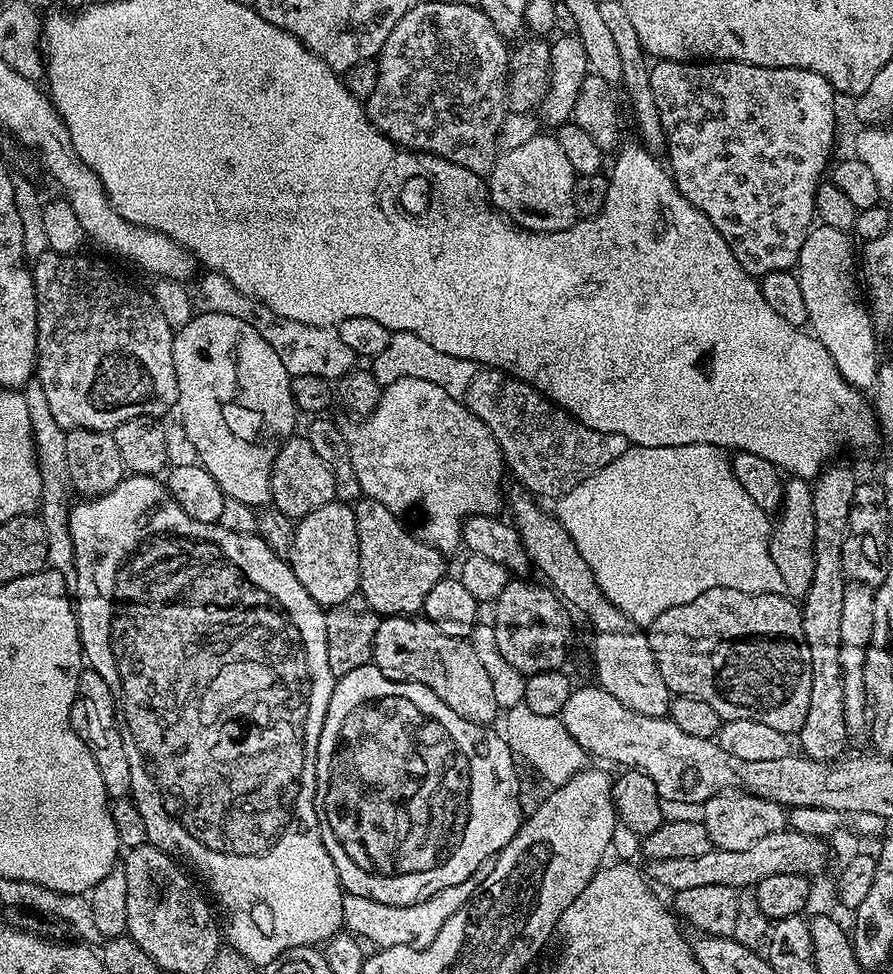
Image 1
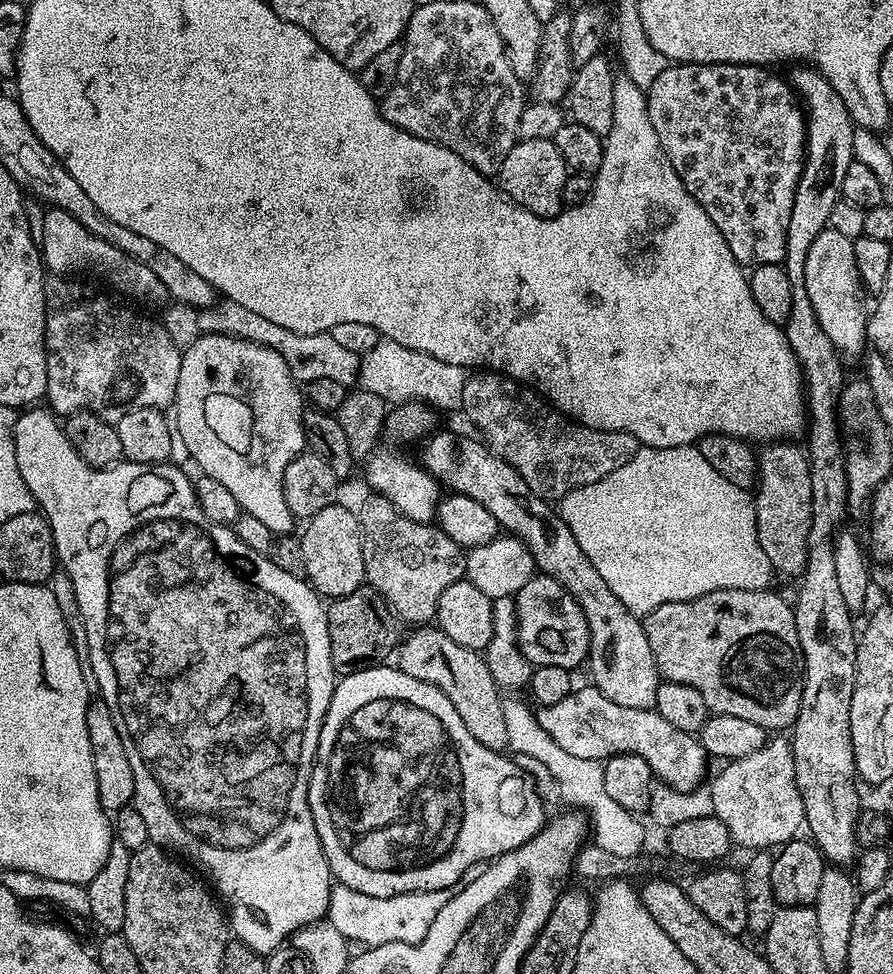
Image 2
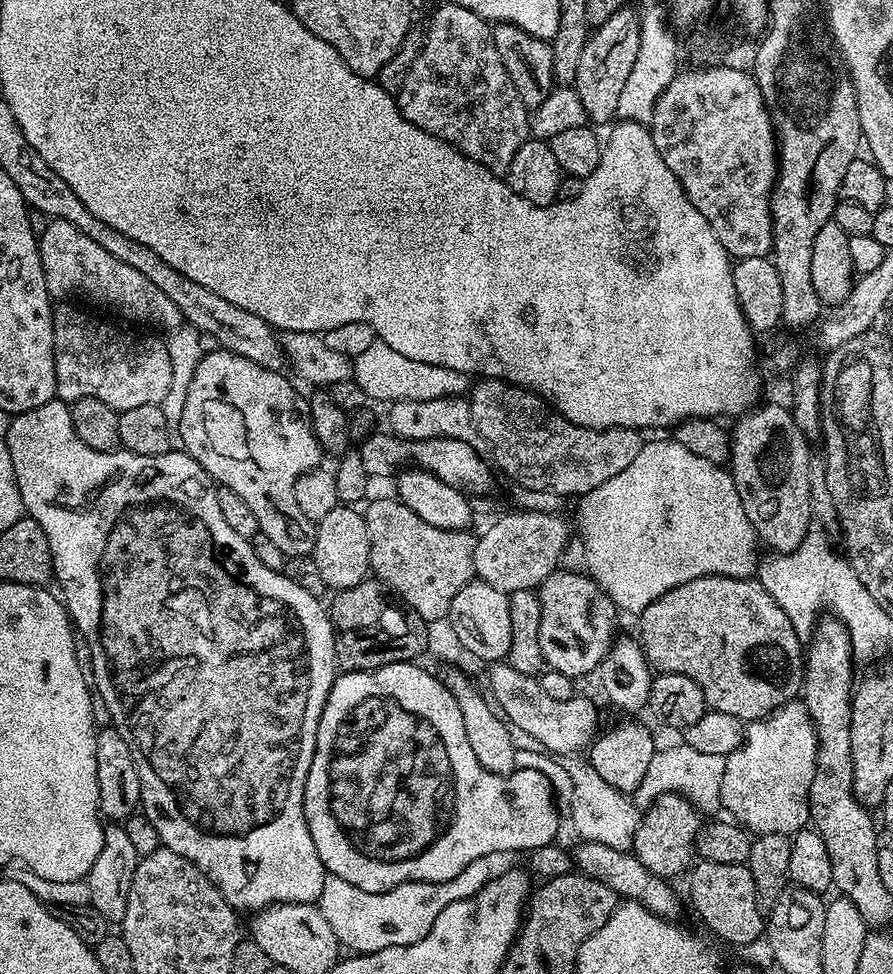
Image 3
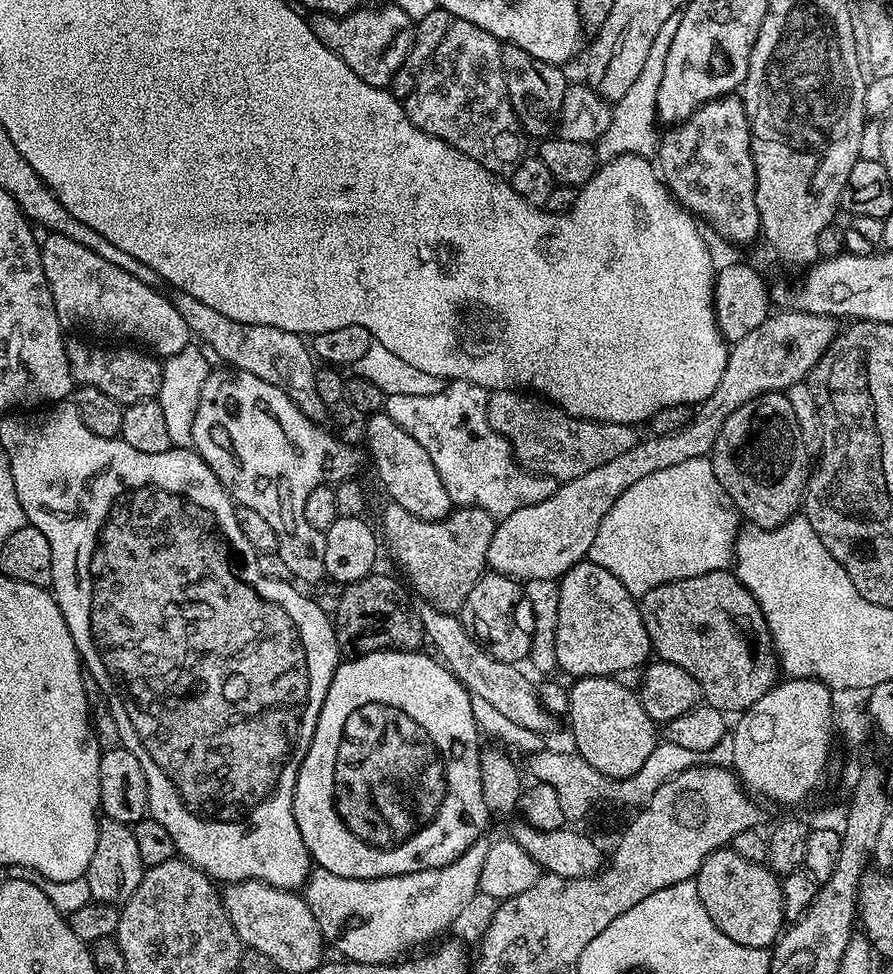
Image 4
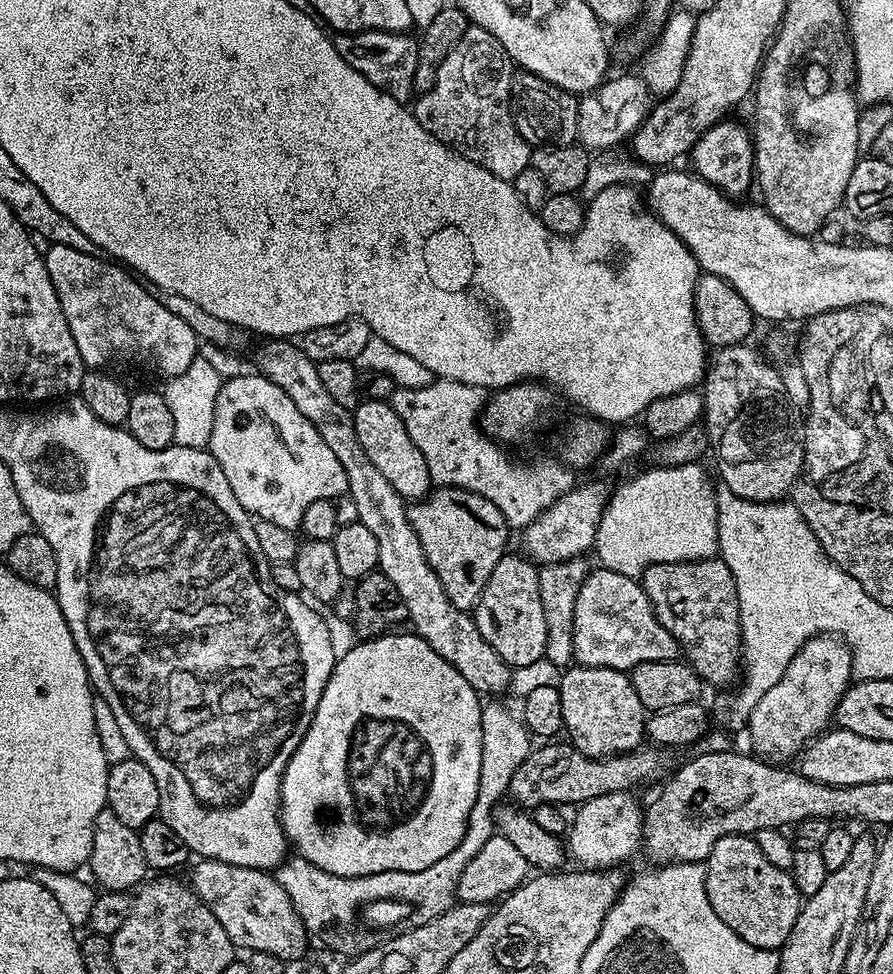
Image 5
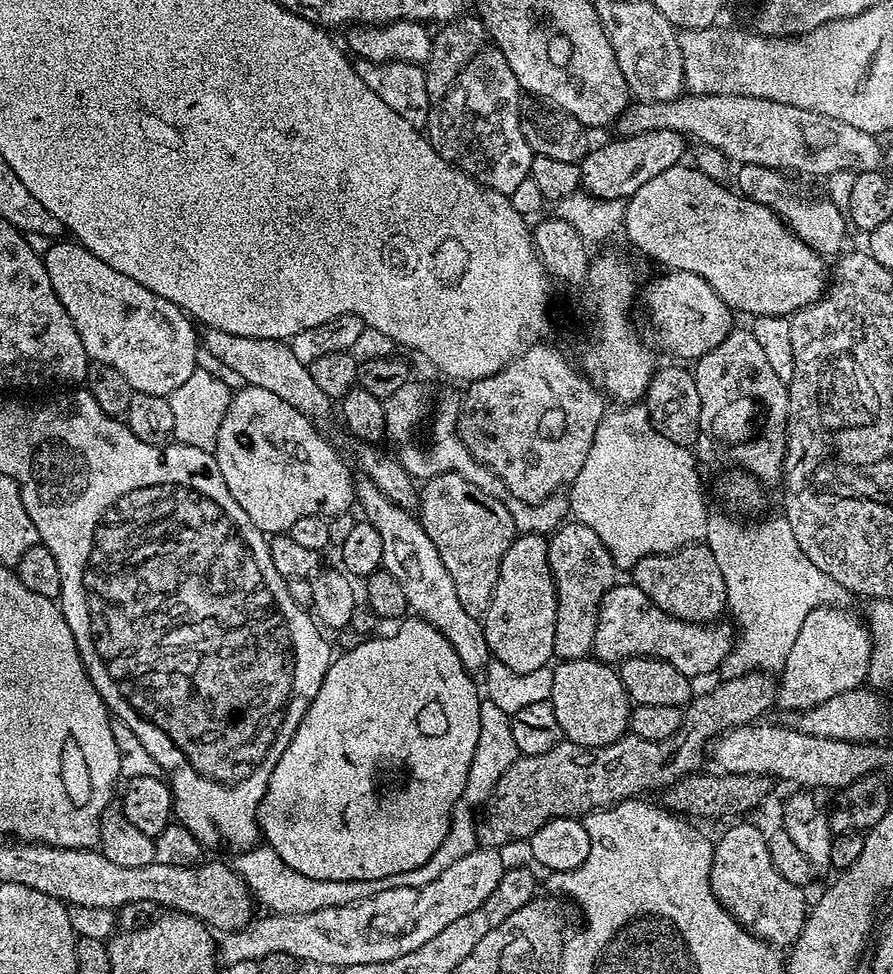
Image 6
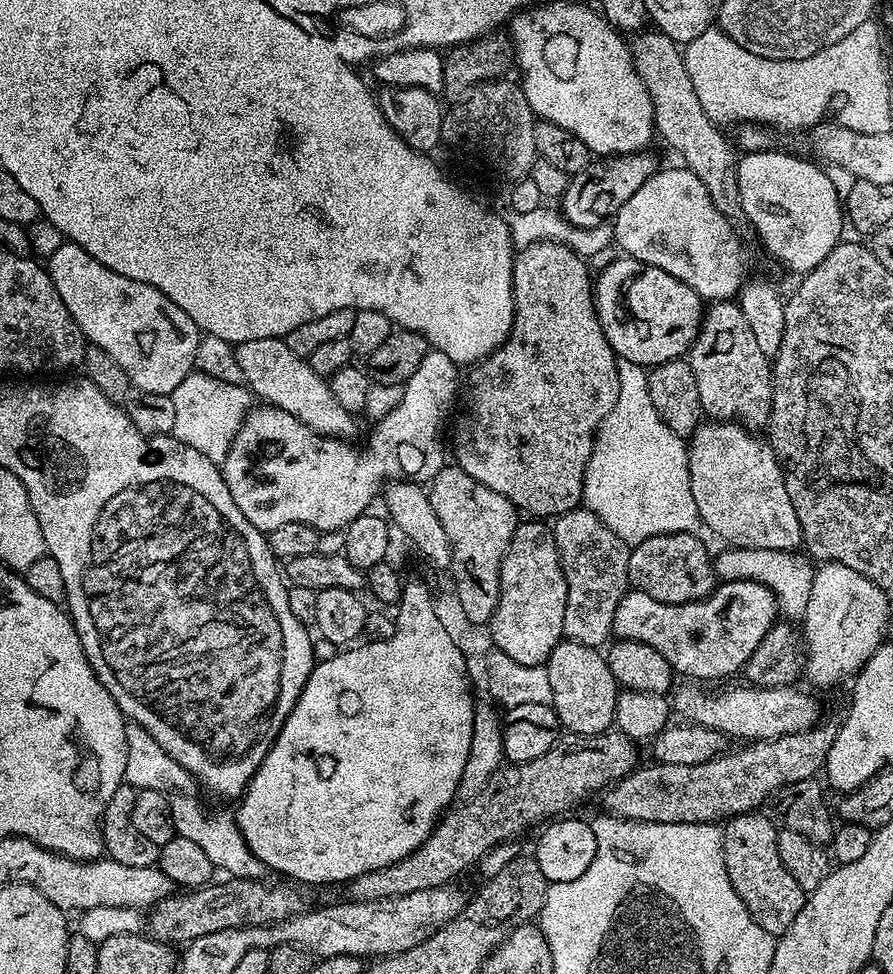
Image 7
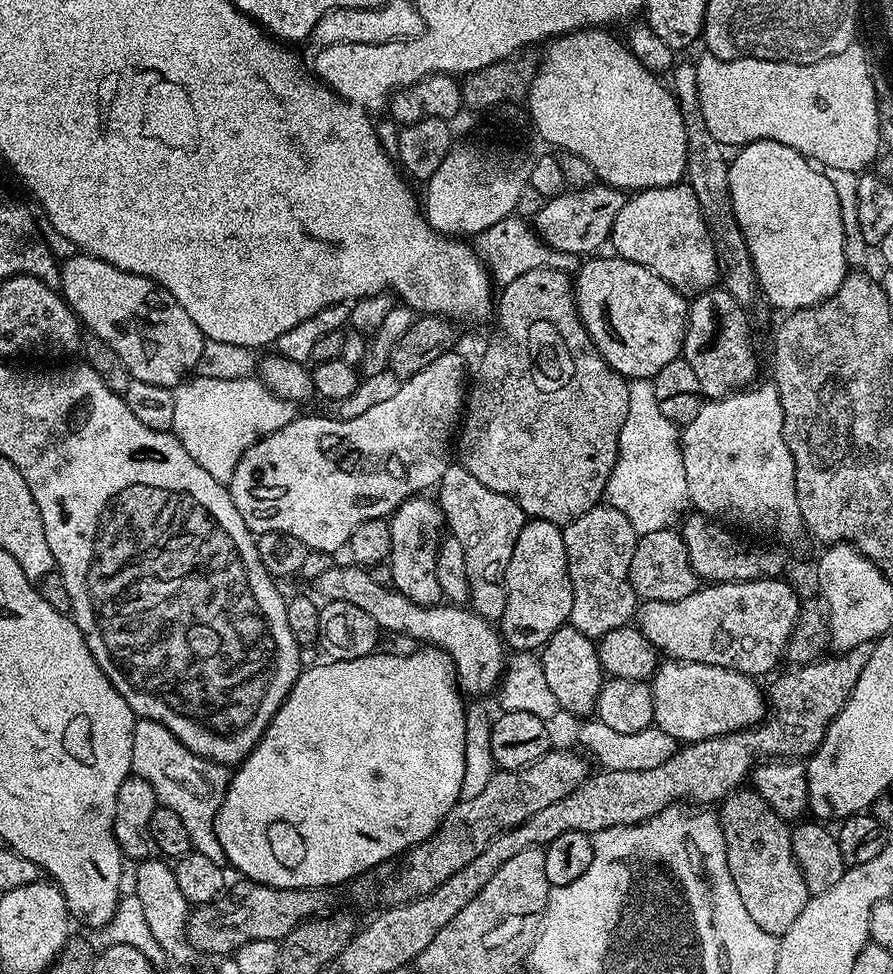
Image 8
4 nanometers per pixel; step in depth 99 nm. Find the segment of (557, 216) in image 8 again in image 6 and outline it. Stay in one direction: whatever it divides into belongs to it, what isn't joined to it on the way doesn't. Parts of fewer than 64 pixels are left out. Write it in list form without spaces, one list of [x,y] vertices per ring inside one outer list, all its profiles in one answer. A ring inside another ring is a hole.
[[[654,129],[636,136],[621,135],[609,144],[593,147],[580,161],[580,182],[583,191],[598,199],[627,201],[638,186],[646,186],[650,178],[670,170],[670,166],[681,163],[684,157],[686,136],[674,129]]]

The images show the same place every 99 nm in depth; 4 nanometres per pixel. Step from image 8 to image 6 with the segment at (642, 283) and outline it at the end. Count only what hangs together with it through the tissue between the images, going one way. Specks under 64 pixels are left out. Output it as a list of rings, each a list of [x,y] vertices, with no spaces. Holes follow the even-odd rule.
[[[668,270],[663,274],[665,276],[650,281],[642,288],[642,300],[644,296],[648,320],[656,331],[656,340],[677,361],[701,360],[710,354],[710,350],[714,350],[714,346],[718,346],[718,342],[725,340],[734,331],[733,309],[722,302],[722,298],[718,298],[714,286],[710,286],[706,278],[690,274],[690,270]]]

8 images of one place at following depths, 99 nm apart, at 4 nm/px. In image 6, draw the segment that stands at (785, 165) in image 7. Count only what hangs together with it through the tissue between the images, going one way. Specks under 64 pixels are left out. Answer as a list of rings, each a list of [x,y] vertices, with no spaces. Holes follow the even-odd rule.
[[[742,164],[739,165],[738,171],[740,171],[739,191],[749,200],[774,210],[788,225],[789,230],[798,238],[802,238],[802,242],[806,242],[806,246],[810,246],[825,258],[835,257],[845,247],[844,235],[850,232],[850,224],[841,205],[839,208],[832,200],[819,200],[816,196],[807,196],[791,180],[793,179],[791,175],[774,168],[767,168],[765,165]]]

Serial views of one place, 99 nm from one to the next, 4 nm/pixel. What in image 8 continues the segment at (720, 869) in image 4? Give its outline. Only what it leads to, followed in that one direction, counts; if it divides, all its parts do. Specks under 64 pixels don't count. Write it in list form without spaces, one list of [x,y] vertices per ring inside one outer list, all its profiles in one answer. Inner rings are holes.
[[[737,790],[719,805],[718,819],[726,842],[726,862],[730,866],[730,878],[738,886],[750,918],[778,938],[790,930],[794,918],[802,914],[809,898],[808,887],[792,853],[792,828],[756,791]]]

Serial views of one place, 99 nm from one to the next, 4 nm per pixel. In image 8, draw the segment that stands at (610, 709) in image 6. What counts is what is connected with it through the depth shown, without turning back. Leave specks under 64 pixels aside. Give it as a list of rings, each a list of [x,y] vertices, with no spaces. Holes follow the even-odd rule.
[[[571,626],[559,628],[544,643],[538,663],[545,672],[551,693],[555,695],[564,712],[568,711],[570,715],[580,716],[579,718],[588,718],[595,713],[598,694],[606,679],[606,673],[598,662],[598,650],[593,637],[582,634]]]

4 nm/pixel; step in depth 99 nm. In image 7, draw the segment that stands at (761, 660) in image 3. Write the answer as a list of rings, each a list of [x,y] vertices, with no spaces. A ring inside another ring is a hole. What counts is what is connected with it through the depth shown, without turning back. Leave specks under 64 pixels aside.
[[[675,532],[674,534],[658,534],[646,538],[640,544],[631,545],[628,554],[628,583],[637,592],[650,594],[650,598],[658,598],[658,602],[671,604],[689,604],[692,600],[705,600],[716,589],[718,577],[713,553],[699,540],[696,532]]]

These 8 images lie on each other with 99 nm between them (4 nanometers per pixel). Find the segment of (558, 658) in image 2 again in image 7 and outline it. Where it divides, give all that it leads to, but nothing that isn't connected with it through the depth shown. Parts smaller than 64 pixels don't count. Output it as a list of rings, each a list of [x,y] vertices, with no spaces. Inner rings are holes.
[[[725,580],[717,583],[716,589],[705,598],[705,600],[692,600],[689,604],[671,604],[670,602],[658,602],[658,598],[650,598],[650,594],[645,592],[637,592],[629,590],[624,593],[622,602],[618,602],[618,610],[614,610],[614,622],[612,623],[612,636],[618,640],[633,640],[634,642],[646,642],[646,646],[654,646],[654,650],[658,650],[658,654],[662,654],[662,658],[666,658],[666,662],[670,662],[673,673],[684,676],[693,676],[693,681],[704,682],[700,680],[720,680],[723,676],[732,676],[741,671],[744,663],[748,661],[750,656],[754,654],[754,650],[758,650],[758,644],[762,642],[762,638],[766,638],[766,634],[771,630],[773,624],[778,620],[778,605],[776,596],[766,586],[762,586],[753,580]]]

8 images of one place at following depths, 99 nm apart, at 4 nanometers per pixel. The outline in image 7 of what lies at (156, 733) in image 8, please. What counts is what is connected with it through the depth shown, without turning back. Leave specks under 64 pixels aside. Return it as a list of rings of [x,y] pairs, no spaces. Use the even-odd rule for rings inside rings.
[[[126,723],[126,770],[124,771],[124,783],[132,785],[133,788],[139,790],[141,788],[149,788],[150,790],[158,790],[162,794],[166,794],[166,802],[170,802],[170,814],[174,818],[174,826],[176,827],[177,836],[182,838],[190,838],[190,842],[198,842],[198,846],[202,846],[202,850],[206,853],[206,858],[210,858],[213,869],[220,868],[229,877],[237,880],[264,880],[266,869],[264,863],[248,849],[248,843],[244,840],[244,835],[240,833],[240,828],[236,825],[233,813],[228,812],[207,812],[200,805],[200,800],[196,797],[196,788],[198,789],[198,781],[192,777],[182,766],[178,766],[178,762],[174,762],[174,758],[170,758],[170,754],[166,754],[162,750],[162,746],[158,746],[158,742],[154,742],[154,738],[150,738],[150,734],[146,734],[146,730],[142,726]]]

